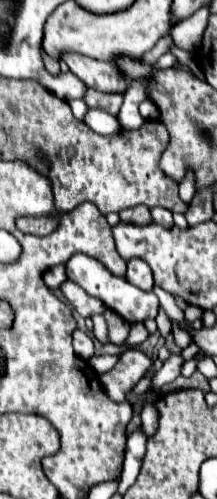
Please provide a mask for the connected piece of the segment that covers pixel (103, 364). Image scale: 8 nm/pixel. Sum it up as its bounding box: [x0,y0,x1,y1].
[88,355,120,373]

